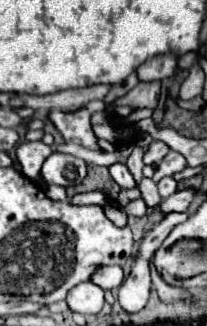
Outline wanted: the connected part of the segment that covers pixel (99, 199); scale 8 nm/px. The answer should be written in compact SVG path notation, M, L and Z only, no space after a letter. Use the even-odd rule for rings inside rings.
M91 190L91 192L75 194L69 202L73 202L73 204L99 204L99 206L107 206L109 198L107 198L107 194L103 194L103 190Z

